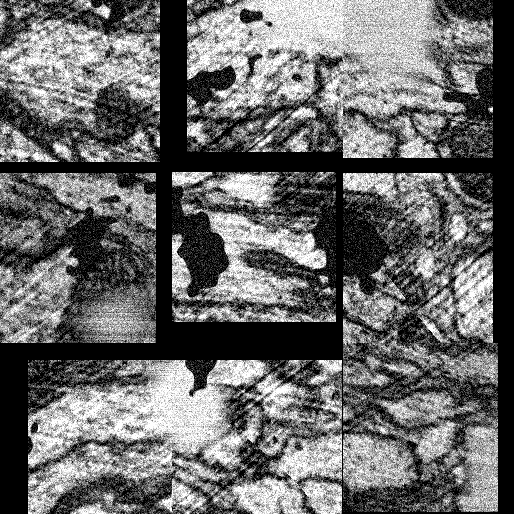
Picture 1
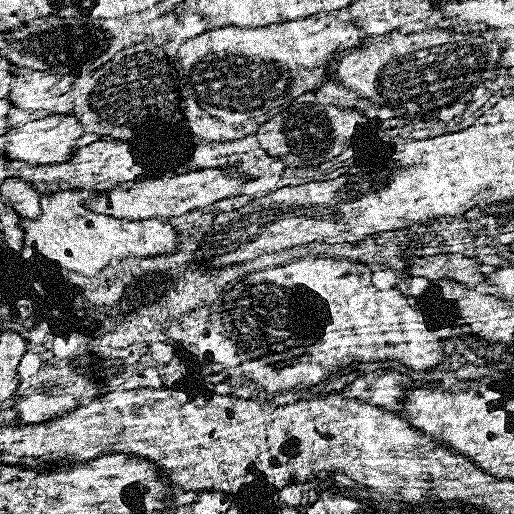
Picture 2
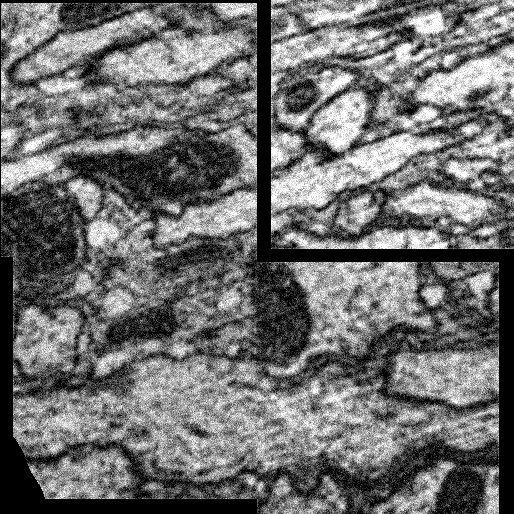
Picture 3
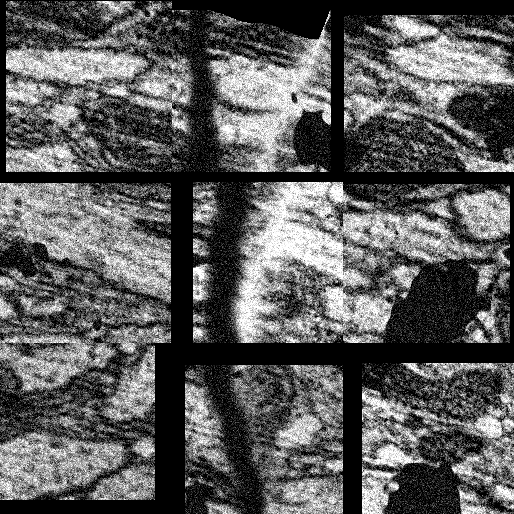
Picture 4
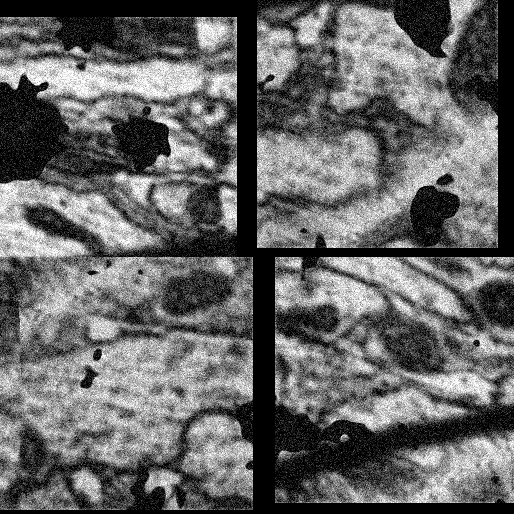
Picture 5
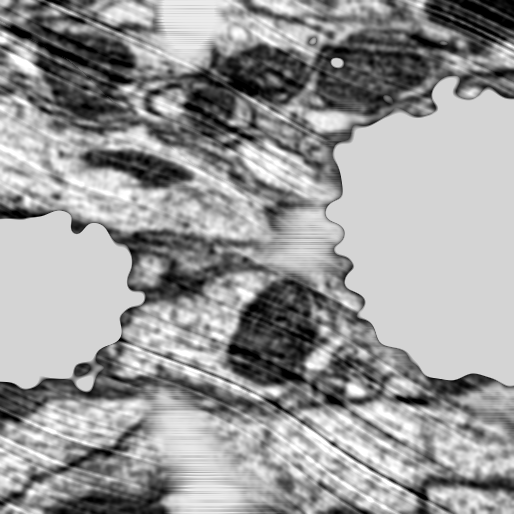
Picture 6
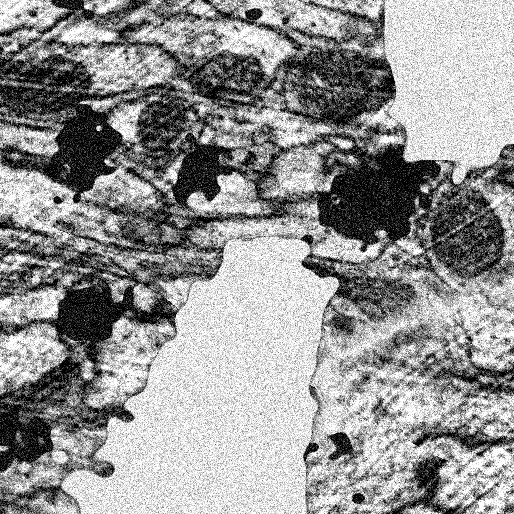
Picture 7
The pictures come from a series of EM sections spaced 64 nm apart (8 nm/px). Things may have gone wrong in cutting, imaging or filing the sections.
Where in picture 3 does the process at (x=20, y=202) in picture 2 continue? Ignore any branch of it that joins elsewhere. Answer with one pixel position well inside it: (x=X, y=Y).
(x=86, y=194)

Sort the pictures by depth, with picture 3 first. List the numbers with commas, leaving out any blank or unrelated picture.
3, 1, 5, 7, 6, 4, 2

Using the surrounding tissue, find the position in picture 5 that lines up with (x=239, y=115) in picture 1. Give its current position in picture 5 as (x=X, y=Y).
(x=117, y=466)

